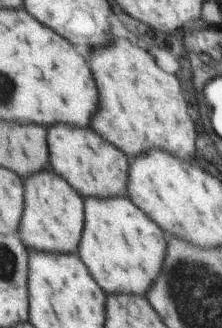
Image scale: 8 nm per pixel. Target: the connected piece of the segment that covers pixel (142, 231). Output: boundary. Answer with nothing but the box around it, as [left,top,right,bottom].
[77,197,168,297]

